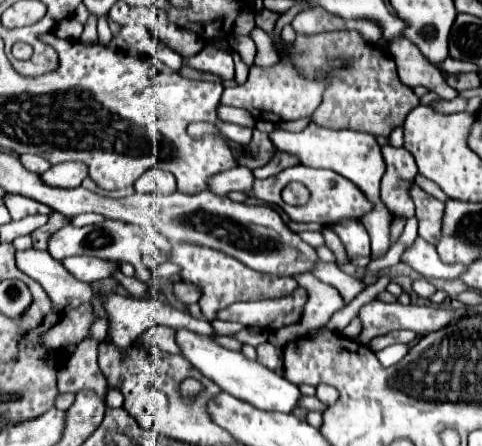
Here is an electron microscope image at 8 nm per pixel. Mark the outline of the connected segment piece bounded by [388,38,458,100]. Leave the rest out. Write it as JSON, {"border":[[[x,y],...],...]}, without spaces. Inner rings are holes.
{"border":[[[396,38],[394,42],[388,44],[388,50],[396,62],[398,76],[406,86],[422,84],[445,100],[451,100],[458,96],[458,92],[442,78],[440,70],[436,66],[432,66],[430,60],[424,54],[420,54],[418,48],[410,40]]]}

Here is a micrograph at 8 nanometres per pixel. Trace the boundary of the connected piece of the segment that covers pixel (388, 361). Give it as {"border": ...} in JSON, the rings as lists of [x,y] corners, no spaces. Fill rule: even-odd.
{"border":[[[396,344],[396,346],[390,346],[390,348],[380,350],[380,352],[376,354],[376,358],[378,358],[378,362],[380,362],[382,366],[392,366],[392,364],[400,362],[400,360],[406,356],[406,352],[408,352],[408,346],[406,346],[406,344]]]}

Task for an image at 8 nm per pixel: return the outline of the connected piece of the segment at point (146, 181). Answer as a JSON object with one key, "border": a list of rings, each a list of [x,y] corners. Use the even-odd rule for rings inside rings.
{"border":[[[150,168],[134,182],[136,192],[156,192],[156,194],[172,194],[176,190],[176,180],[170,172],[160,168]]]}

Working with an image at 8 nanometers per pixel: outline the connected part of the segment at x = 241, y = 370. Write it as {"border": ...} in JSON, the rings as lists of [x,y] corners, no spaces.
{"border":[[[180,328],[176,332],[176,342],[178,342],[180,350],[182,350],[182,356],[194,368],[198,368],[206,378],[216,382],[224,392],[228,392],[228,394],[232,394],[232,396],[260,408],[260,410],[268,410],[268,412],[292,414],[300,406],[300,390],[298,390],[298,386],[284,380],[280,374],[264,368],[262,364],[244,358],[240,352],[232,352],[232,350],[226,350],[226,348],[214,344],[210,336],[200,336],[200,334],[194,334],[190,330]]]}

